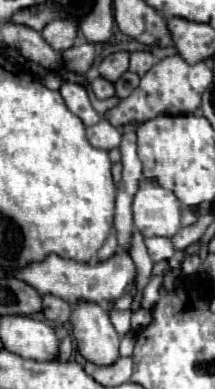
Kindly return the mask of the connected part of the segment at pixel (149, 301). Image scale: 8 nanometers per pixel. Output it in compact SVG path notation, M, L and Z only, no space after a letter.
M161 273L161 275L155 275L151 281L149 281L149 285L145 287L145 291L143 291L143 299L141 299L141 307L145 307L145 309L153 309L155 305L157 305L157 301L159 301L159 291L161 291L161 283L163 283L163 277L165 277L165 273Z

